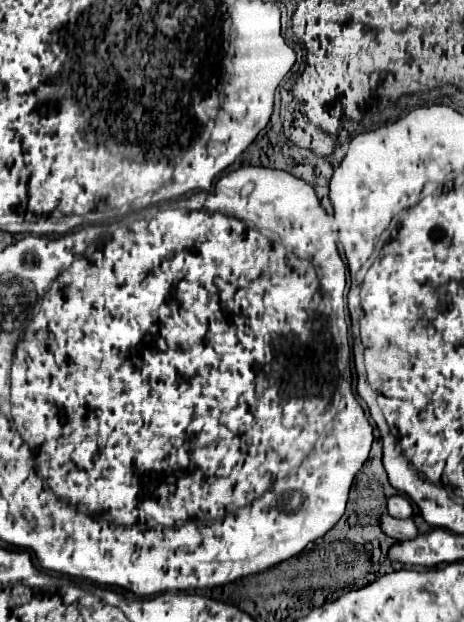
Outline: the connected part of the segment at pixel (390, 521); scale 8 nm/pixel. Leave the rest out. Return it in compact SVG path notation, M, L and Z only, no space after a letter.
M388 514L382 516L382 530L398 542L400 540L412 540L418 536L414 520L396 520L396 518L390 518Z

